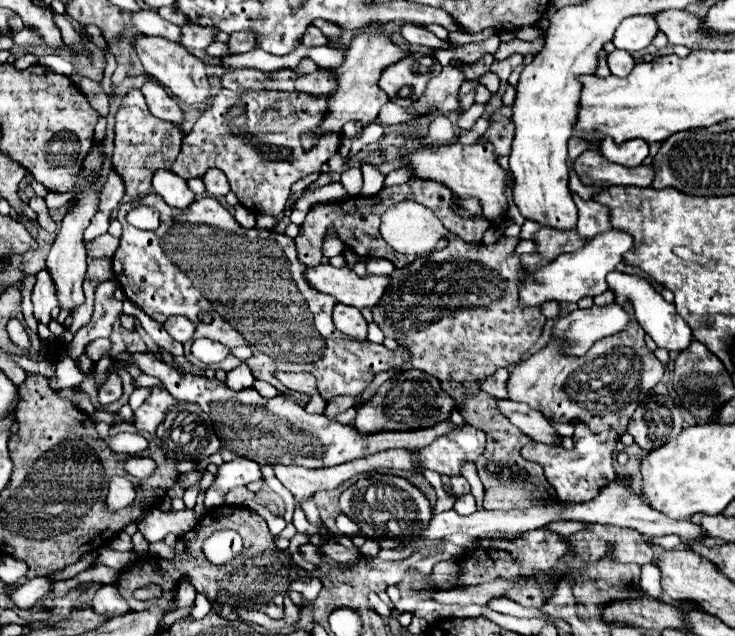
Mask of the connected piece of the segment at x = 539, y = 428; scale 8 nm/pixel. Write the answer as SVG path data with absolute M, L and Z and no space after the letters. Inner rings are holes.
M498 400L498 406L500 406L502 414L516 428L520 428L520 432L528 434L534 442L542 442L548 446L560 446L560 434L534 408L528 408L526 404L518 404L512 400Z

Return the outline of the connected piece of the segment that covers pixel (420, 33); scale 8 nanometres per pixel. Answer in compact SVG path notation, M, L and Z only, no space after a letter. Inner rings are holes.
M402 24L400 34L410 44L420 44L420 46L426 46L426 48L444 48L444 50L450 48L450 44L446 40L436 38L432 32L428 32L426 28L422 28L418 24Z

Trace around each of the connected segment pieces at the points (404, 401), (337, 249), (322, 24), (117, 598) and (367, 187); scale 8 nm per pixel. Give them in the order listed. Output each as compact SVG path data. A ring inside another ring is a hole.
M402 370L400 374L384 382L378 392L358 408L354 424L364 434L384 430L418 430L448 420L454 408L456 402L448 396L448 392L444 392L444 388L440 388L440 382L436 378L420 370Z
M328 232L328 240L324 242L324 256L338 256L344 250L344 244L340 244L340 238L334 232Z
M316 20L314 26L318 26L330 38L330 42L338 42L340 36L342 36L342 28L338 28L338 26L334 26L334 24L326 22L326 20Z
M106 584L102 588L98 588L96 596L94 596L94 610L98 614L104 614L104 616L122 616L122 614L128 614L130 612L130 606L128 602L120 596L118 588Z
M365 164L361 167L363 174L363 187L359 196L371 197L376 195L383 187L384 176L377 166Z

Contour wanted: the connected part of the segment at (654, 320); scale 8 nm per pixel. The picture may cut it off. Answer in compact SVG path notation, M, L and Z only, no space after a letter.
M610 272L606 276L608 280L608 288L616 294L616 302L618 304L626 304L630 302L634 306L636 312L636 320L638 324L644 328L644 332L658 344L658 348L666 348L670 352L682 352L690 346L690 342L694 340L690 326L682 320L682 316L676 312L674 304L666 302L644 278L640 276L630 276L630 274L622 274L622 272Z

